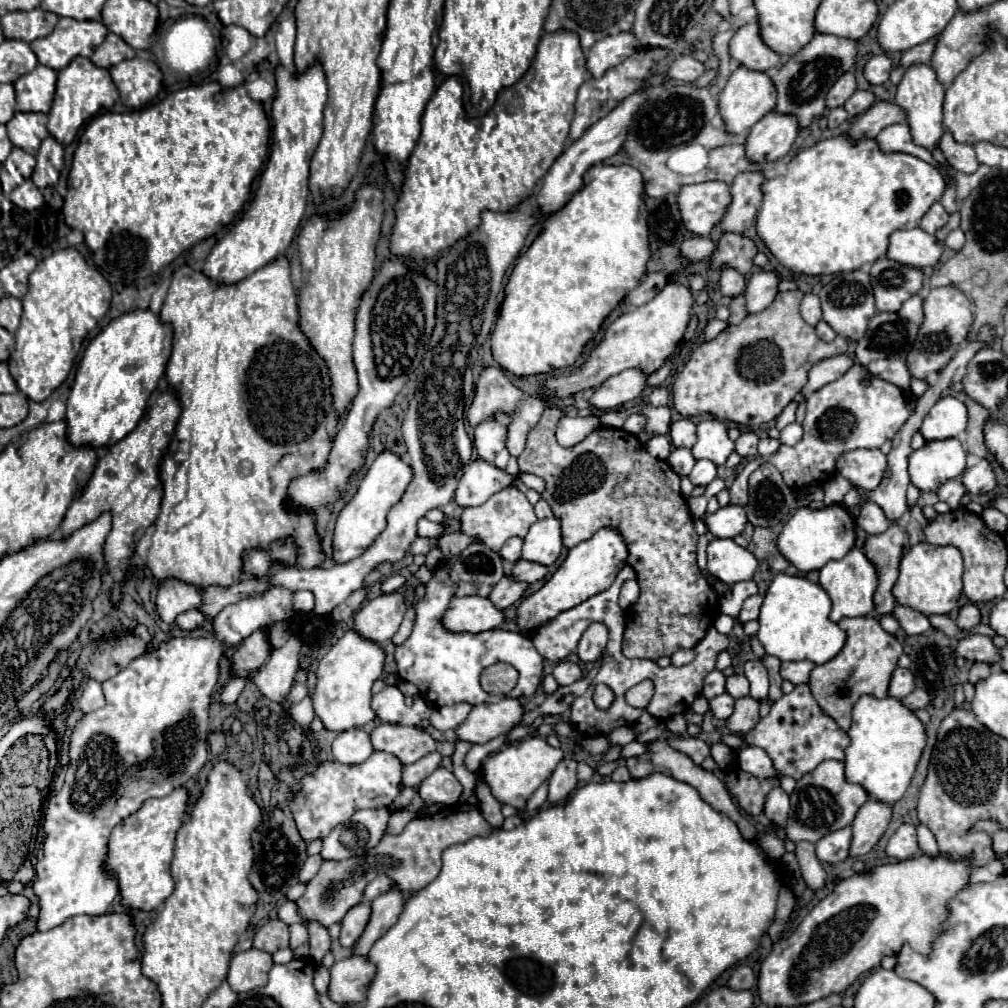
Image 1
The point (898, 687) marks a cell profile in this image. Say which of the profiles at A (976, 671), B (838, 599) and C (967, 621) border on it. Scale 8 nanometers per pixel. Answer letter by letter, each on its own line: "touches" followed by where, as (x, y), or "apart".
A: apart
B: apart
C: apart

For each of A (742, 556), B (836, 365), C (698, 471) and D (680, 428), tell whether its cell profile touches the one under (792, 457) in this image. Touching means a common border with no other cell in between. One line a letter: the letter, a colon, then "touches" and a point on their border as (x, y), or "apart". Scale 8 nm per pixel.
A: apart
B: touches (834, 379)
C: apart
D: apart

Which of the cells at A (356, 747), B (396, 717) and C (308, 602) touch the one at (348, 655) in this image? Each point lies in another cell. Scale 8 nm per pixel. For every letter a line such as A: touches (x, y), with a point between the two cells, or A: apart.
A: touches (351, 728)
B: touches (371, 707)
C: apart

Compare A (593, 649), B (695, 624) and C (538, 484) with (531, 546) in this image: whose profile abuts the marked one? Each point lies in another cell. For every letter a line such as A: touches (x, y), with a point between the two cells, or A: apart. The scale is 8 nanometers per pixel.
A: apart
B: touches (560, 528)
C: apart

